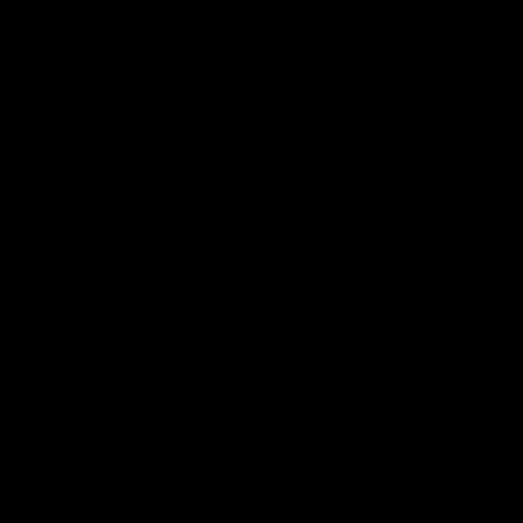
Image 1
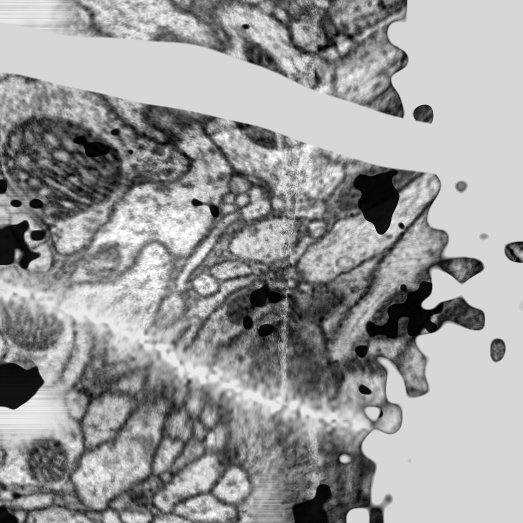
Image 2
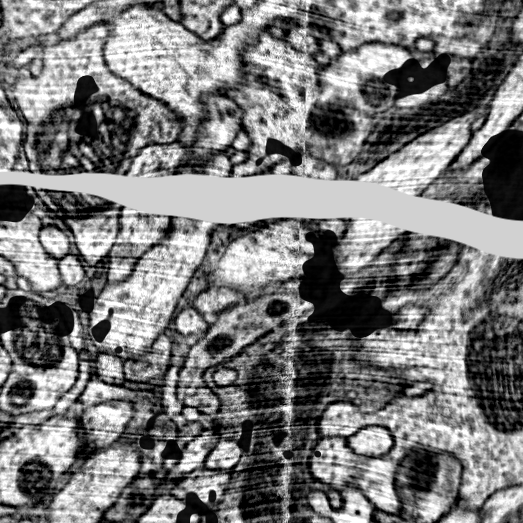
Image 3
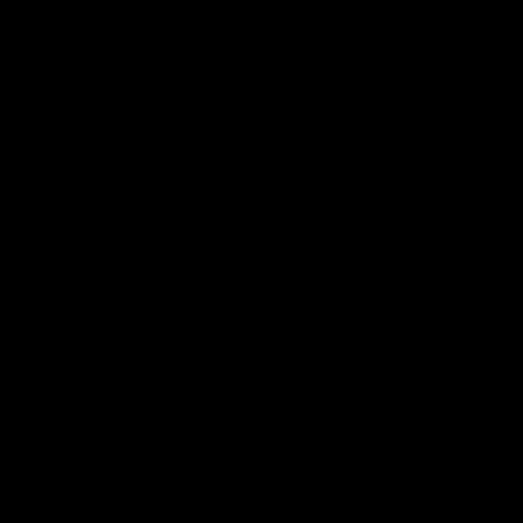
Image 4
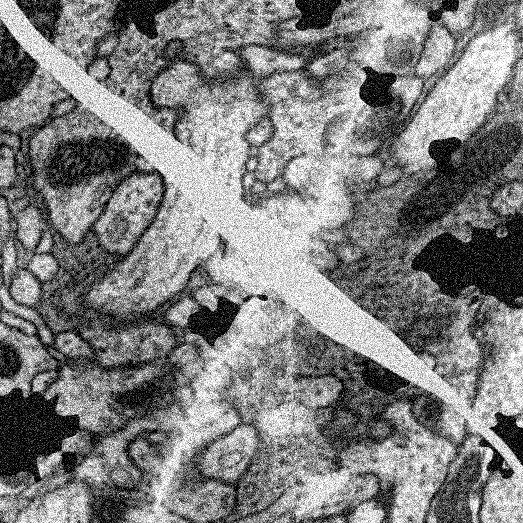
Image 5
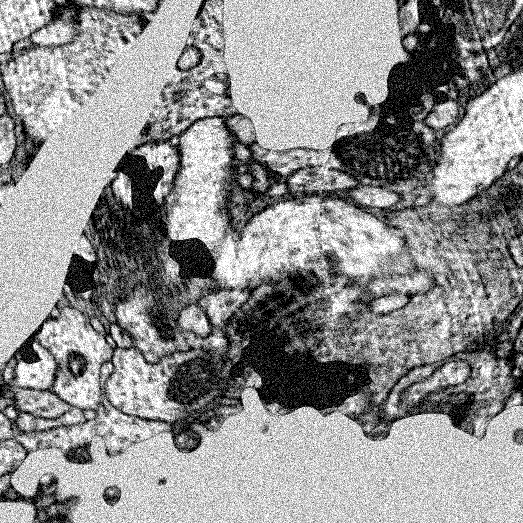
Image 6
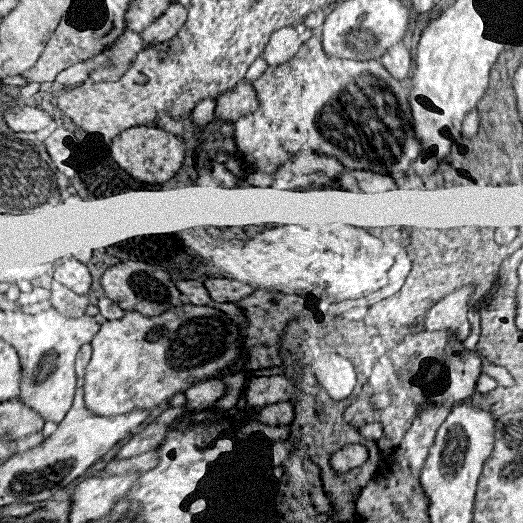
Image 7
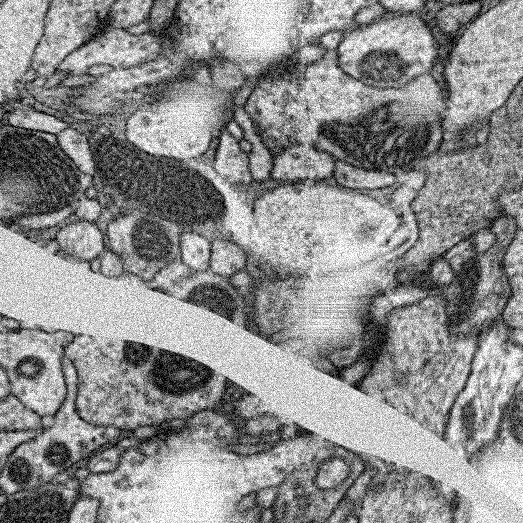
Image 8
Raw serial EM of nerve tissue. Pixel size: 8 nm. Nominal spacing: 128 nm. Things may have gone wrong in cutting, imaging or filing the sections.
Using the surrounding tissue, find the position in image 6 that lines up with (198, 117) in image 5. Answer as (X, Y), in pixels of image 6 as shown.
(197, 125)

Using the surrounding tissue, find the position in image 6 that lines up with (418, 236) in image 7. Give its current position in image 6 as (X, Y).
(443, 224)

